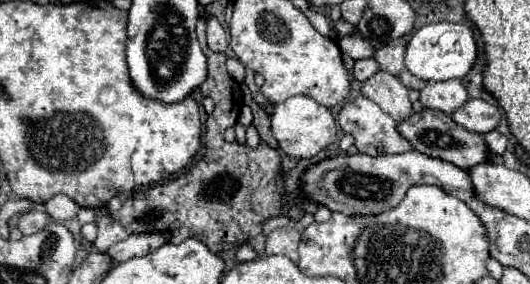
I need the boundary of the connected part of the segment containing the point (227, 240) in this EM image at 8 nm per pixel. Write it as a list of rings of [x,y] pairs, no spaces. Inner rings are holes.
[[[201,19],[197,23],[197,39],[199,39],[199,45],[201,45],[203,53],[207,55],[207,79],[201,85],[201,93],[203,93],[203,97],[211,97],[215,101],[215,111],[207,117],[207,123],[205,123],[205,155],[197,165],[193,165],[187,173],[183,173],[175,181],[153,185],[149,189],[133,193],[123,203],[123,207],[119,211],[111,213],[111,217],[115,221],[121,221],[121,225],[129,233],[163,233],[163,231],[167,231],[169,233],[169,243],[181,243],[189,237],[195,237],[195,239],[203,241],[215,255],[219,255],[223,251],[229,251],[233,247],[243,245],[247,241],[249,231],[251,231],[253,225],[263,225],[267,219],[273,219],[273,217],[279,217],[279,215],[289,217],[289,221],[301,221],[305,211],[301,207],[283,209],[281,197],[277,195],[277,189],[275,189],[275,181],[281,175],[283,165],[281,165],[279,153],[275,149],[271,149],[267,145],[259,145],[259,149],[249,149],[247,145],[227,143],[223,139],[225,129],[233,127],[237,123],[237,115],[241,111],[241,91],[239,91],[239,85],[229,77],[229,73],[225,69],[225,59],[227,59],[225,53],[209,51],[207,41],[205,41],[205,27],[207,27],[207,23]],[[193,209],[195,211],[199,209],[199,211],[207,213],[207,219],[203,223],[191,221],[191,211]]]

